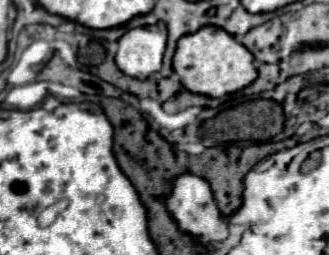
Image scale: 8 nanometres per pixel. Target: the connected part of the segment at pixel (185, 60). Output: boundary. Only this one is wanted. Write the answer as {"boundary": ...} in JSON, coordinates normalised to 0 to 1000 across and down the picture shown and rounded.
{"boundary":[[[617,102],[587,133],[550,141],[526,220],[526,275],[568,353],[647,384],[739,353],[781,306],[781,275],[769,267],[769,212],[696,125],[660,102]]]}

